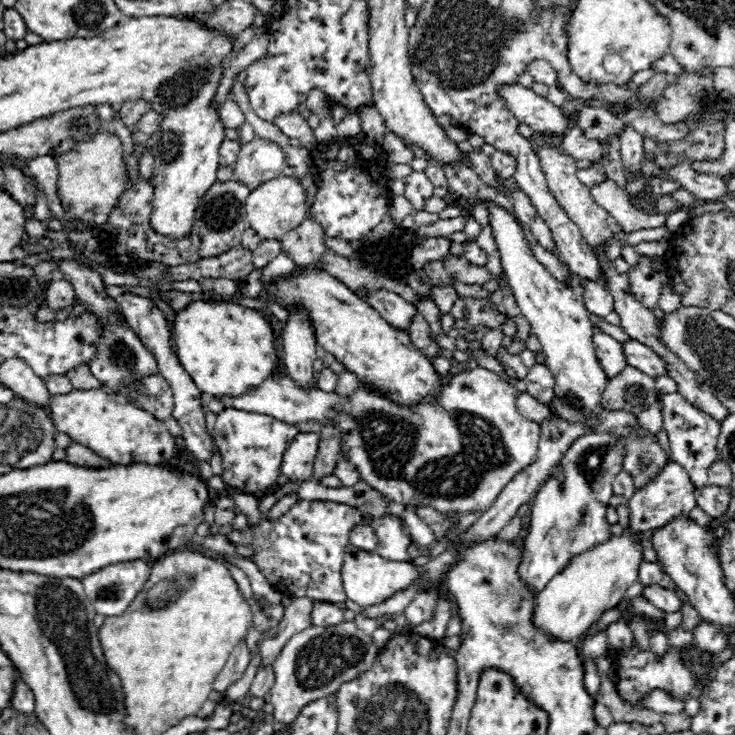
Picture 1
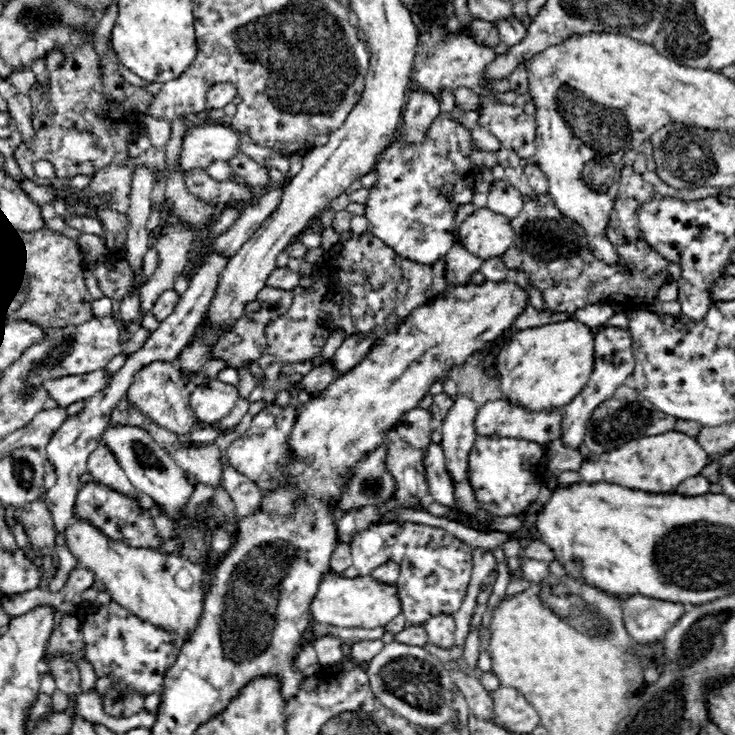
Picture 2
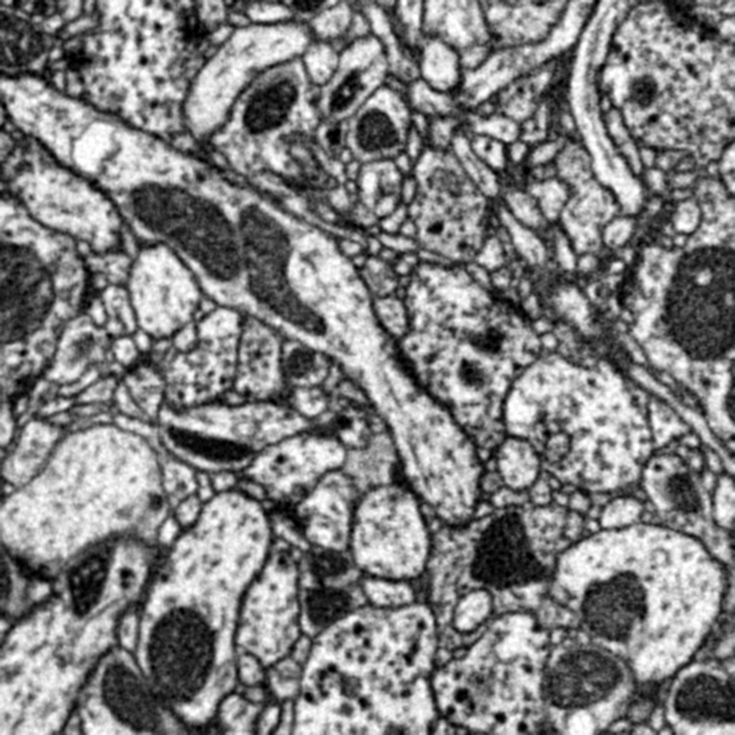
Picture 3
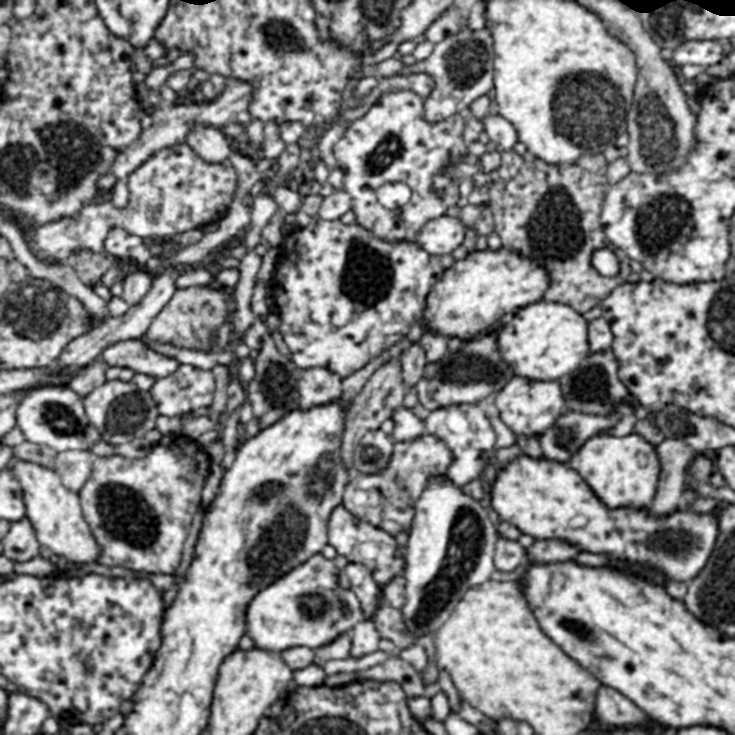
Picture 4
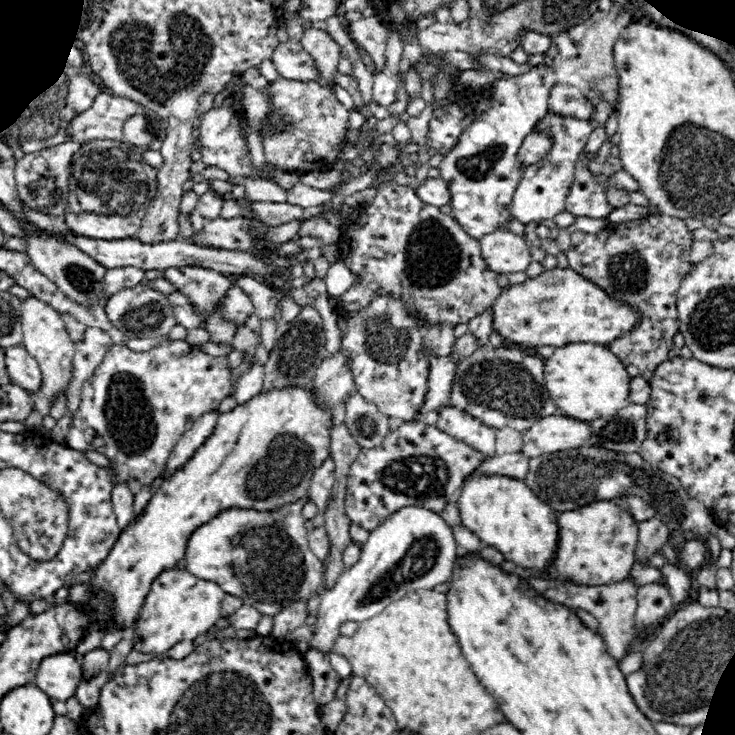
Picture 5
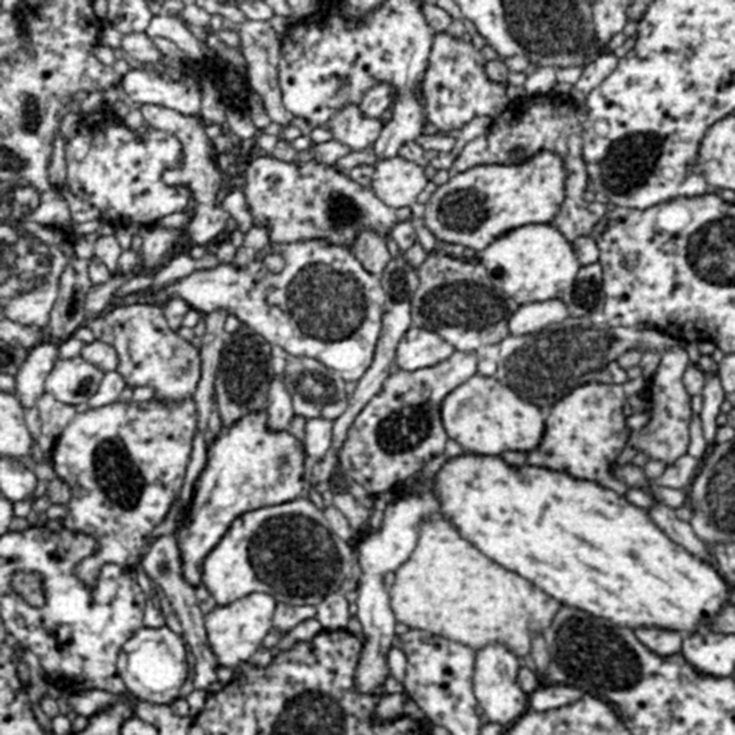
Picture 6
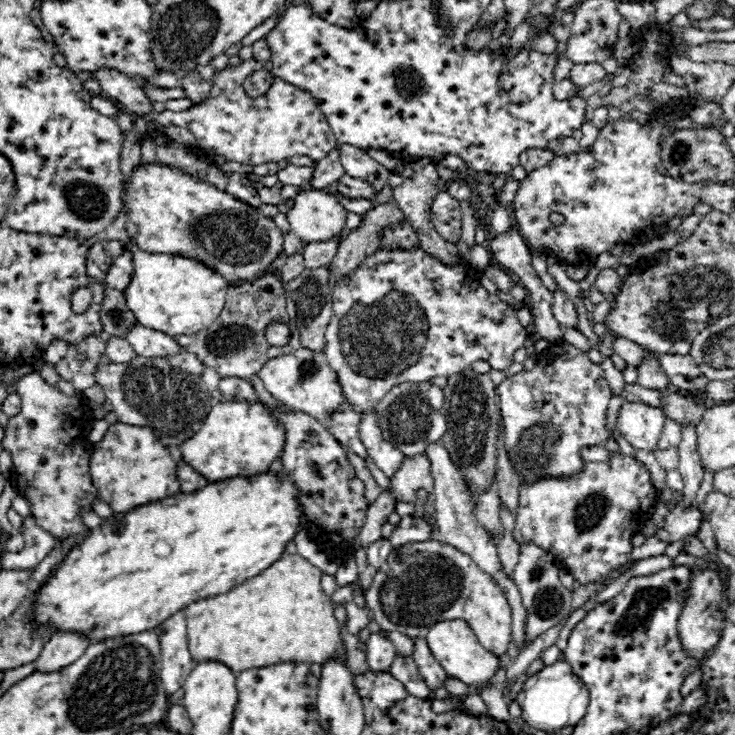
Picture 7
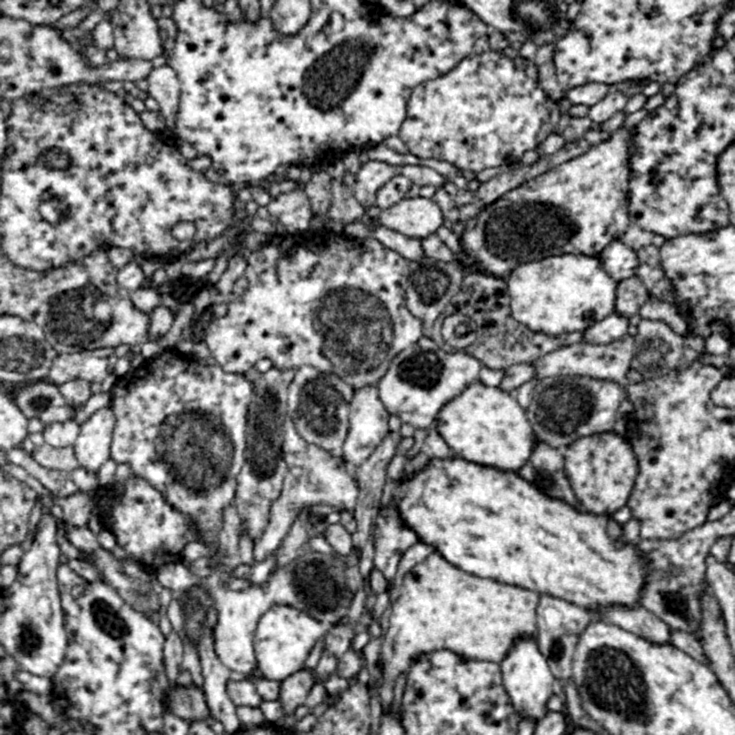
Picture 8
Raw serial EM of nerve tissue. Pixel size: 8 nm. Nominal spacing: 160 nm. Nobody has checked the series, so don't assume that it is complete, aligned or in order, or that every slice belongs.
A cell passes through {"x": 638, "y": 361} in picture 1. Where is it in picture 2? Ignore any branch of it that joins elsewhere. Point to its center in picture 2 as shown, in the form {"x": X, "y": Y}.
{"x": 66, "y": 391}

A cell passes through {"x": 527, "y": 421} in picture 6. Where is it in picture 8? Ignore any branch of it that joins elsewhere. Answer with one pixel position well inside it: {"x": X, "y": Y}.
{"x": 485, "y": 426}

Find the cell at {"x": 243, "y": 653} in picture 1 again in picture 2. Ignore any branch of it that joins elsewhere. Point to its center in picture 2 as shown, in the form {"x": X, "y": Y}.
{"x": 512, "y": 711}

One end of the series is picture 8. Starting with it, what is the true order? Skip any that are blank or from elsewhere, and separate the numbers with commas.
8, 7, 6, 5, 4, 3, 2, 1

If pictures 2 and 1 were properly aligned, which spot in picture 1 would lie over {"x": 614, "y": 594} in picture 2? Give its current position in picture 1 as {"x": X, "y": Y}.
{"x": 140, "y": 562}

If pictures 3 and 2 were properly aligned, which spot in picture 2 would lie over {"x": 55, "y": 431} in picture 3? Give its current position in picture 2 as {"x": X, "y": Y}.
{"x": 487, "y": 697}

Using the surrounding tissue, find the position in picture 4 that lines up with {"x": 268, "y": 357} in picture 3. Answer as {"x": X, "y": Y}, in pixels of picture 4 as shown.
{"x": 370, "y": 489}

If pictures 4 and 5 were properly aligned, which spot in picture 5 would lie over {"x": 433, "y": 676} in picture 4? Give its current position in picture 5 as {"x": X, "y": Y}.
{"x": 356, "y": 663}

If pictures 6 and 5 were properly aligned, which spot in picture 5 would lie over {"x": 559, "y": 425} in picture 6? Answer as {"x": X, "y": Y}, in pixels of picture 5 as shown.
{"x": 560, "y": 537}

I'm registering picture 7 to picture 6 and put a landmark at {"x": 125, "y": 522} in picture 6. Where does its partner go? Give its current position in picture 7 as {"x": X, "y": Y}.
{"x": 586, "y": 557}

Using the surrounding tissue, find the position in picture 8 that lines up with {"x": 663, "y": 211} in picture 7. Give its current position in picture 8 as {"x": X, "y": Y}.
{"x": 71, "y": 211}

